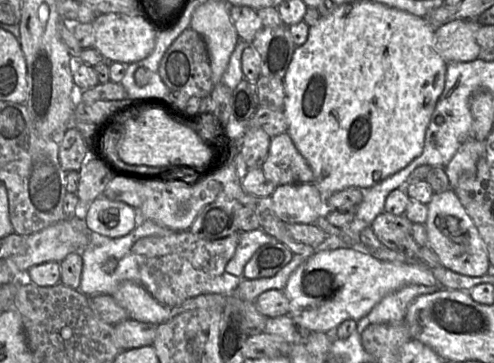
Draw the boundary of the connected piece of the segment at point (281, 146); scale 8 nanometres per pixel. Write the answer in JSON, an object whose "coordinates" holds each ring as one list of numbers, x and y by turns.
{"coordinates":[[287,132,272,137,261,169,275,186,314,182,311,166]]}

